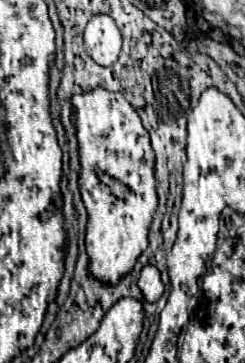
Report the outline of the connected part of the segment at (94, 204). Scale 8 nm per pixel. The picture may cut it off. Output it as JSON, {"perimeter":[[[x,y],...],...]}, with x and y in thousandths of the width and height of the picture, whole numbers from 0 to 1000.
{"perimeter":[[[396,240],[363,256],[306,262],[290,284],[306,295],[298,339],[339,466],[322,510],[363,587],[347,647],[371,713],[363,747],[404,774],[469,785],[600,686],[600,636],[641,576],[633,421],[559,306],[494,256]]]}

